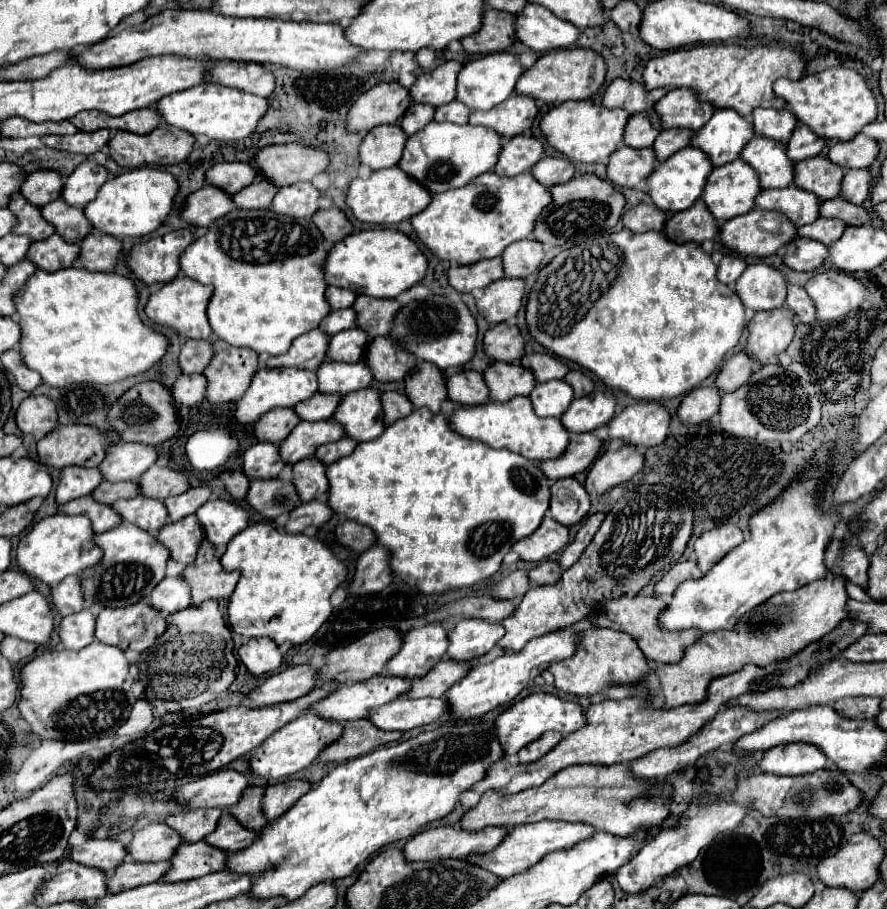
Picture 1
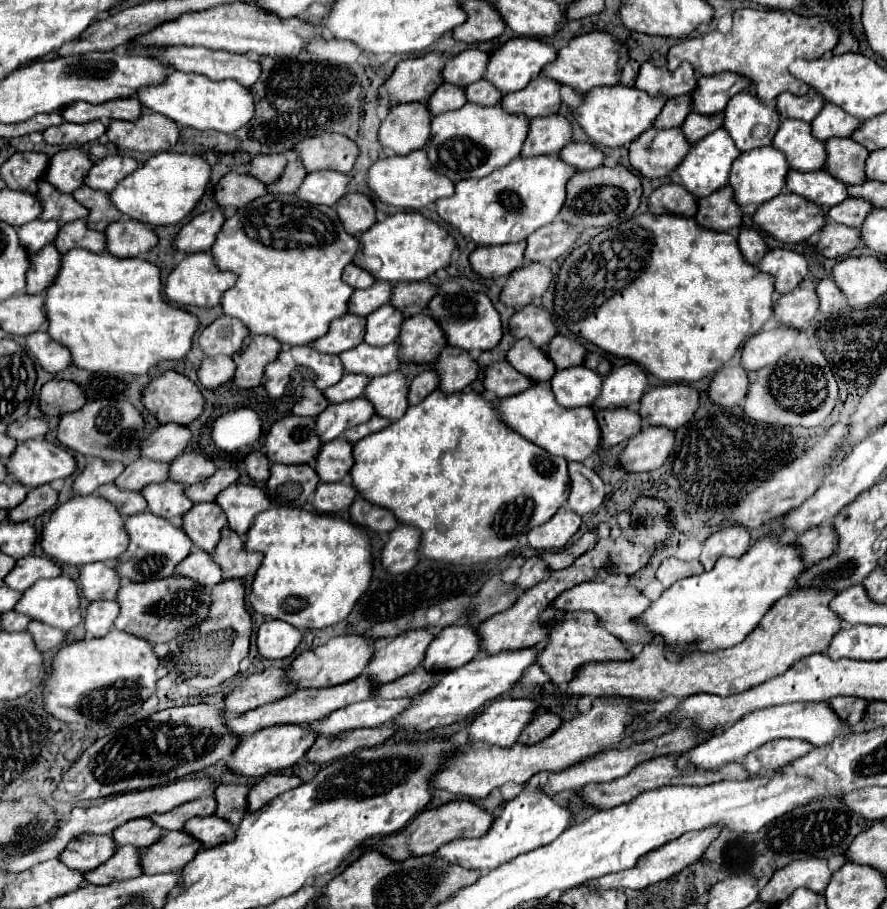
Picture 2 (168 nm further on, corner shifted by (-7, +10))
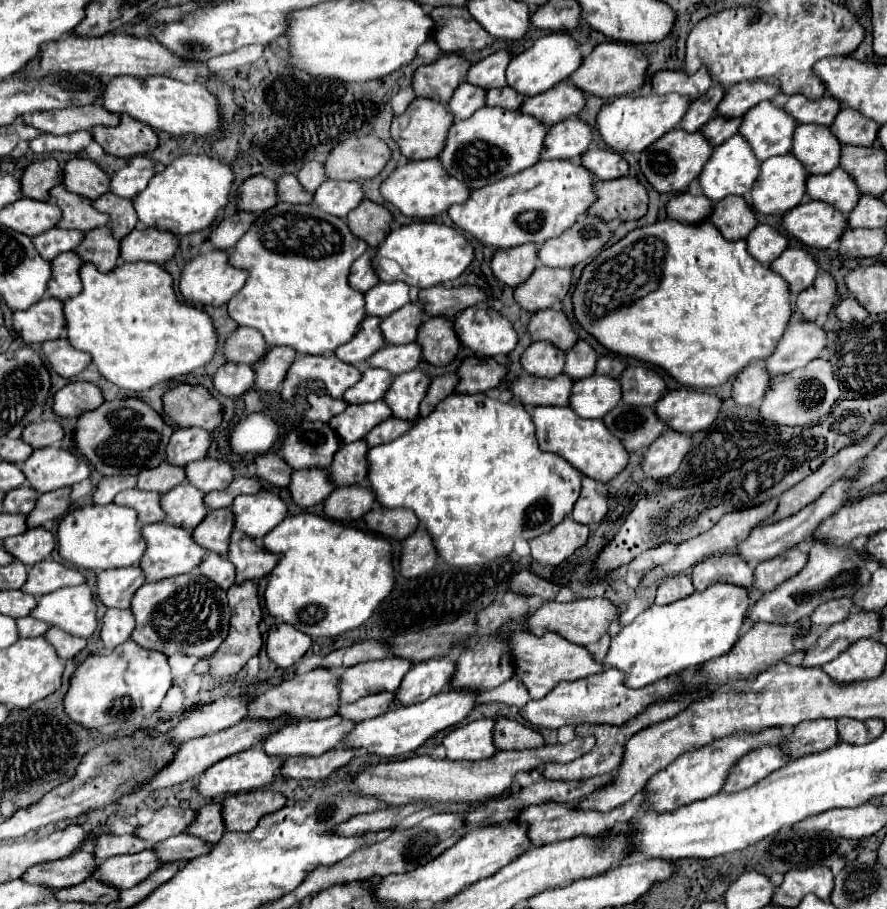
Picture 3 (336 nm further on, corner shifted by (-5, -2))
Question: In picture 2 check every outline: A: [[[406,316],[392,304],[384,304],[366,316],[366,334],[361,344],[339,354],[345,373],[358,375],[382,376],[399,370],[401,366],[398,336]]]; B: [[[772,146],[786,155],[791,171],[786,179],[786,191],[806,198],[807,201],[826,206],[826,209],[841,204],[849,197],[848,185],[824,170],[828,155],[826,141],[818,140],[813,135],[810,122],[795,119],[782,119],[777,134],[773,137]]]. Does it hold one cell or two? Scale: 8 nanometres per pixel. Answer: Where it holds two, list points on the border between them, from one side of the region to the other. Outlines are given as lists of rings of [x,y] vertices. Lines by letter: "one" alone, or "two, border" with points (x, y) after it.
A: two, border (364, 341), (377, 346), (397, 341)
B: two, border (792, 169), (800, 171), (823, 169)

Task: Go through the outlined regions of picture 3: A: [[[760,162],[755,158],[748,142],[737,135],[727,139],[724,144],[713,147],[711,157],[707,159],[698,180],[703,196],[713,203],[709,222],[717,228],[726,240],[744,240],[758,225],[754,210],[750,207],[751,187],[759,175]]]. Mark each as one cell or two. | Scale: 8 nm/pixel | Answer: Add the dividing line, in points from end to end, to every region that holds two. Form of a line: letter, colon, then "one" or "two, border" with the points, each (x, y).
A: two, border (748, 198), (742, 195), (729, 194), (713, 203)

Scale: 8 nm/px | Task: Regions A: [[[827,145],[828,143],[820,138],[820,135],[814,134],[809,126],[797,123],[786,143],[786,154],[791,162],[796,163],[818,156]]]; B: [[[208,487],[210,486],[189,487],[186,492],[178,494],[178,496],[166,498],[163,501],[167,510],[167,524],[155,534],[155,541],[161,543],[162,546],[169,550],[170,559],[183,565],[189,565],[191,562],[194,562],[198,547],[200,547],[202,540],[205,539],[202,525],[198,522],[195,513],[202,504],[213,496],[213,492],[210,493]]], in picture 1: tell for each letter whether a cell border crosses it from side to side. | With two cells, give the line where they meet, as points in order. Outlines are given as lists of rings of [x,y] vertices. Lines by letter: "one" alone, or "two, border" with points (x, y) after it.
A: one
B: two, border (194, 514), (191, 513), (177, 521), (167, 523)

